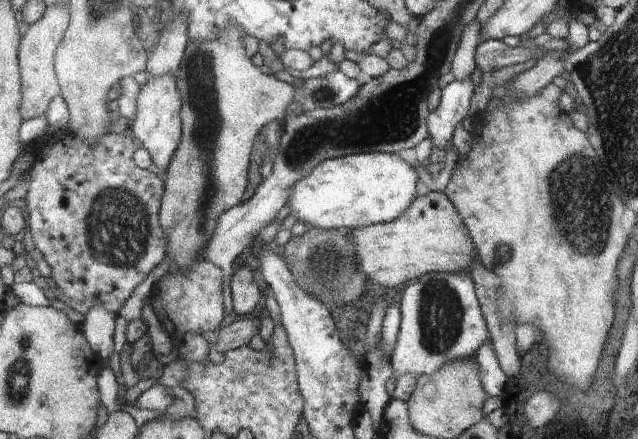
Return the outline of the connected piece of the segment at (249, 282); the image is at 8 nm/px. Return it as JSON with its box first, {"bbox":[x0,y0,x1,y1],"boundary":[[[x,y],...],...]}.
{"bbox":[229,266,263,317],"boundary":[[[239,266],[229,283],[234,311],[243,317],[250,317],[262,306],[263,292],[253,278],[253,270]]]}

